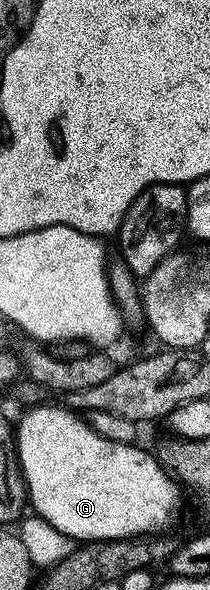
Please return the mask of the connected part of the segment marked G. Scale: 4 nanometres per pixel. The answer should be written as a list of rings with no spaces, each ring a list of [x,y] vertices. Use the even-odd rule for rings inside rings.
[[[61,404],[50,405],[31,405],[27,409],[30,411],[16,422],[18,462],[22,466],[22,479],[26,481],[28,502],[33,513],[75,540],[136,538],[169,531],[166,529],[178,518],[183,491],[158,463],[157,457],[151,451],[149,454],[141,450],[138,444],[108,440],[98,435],[85,417]]]

